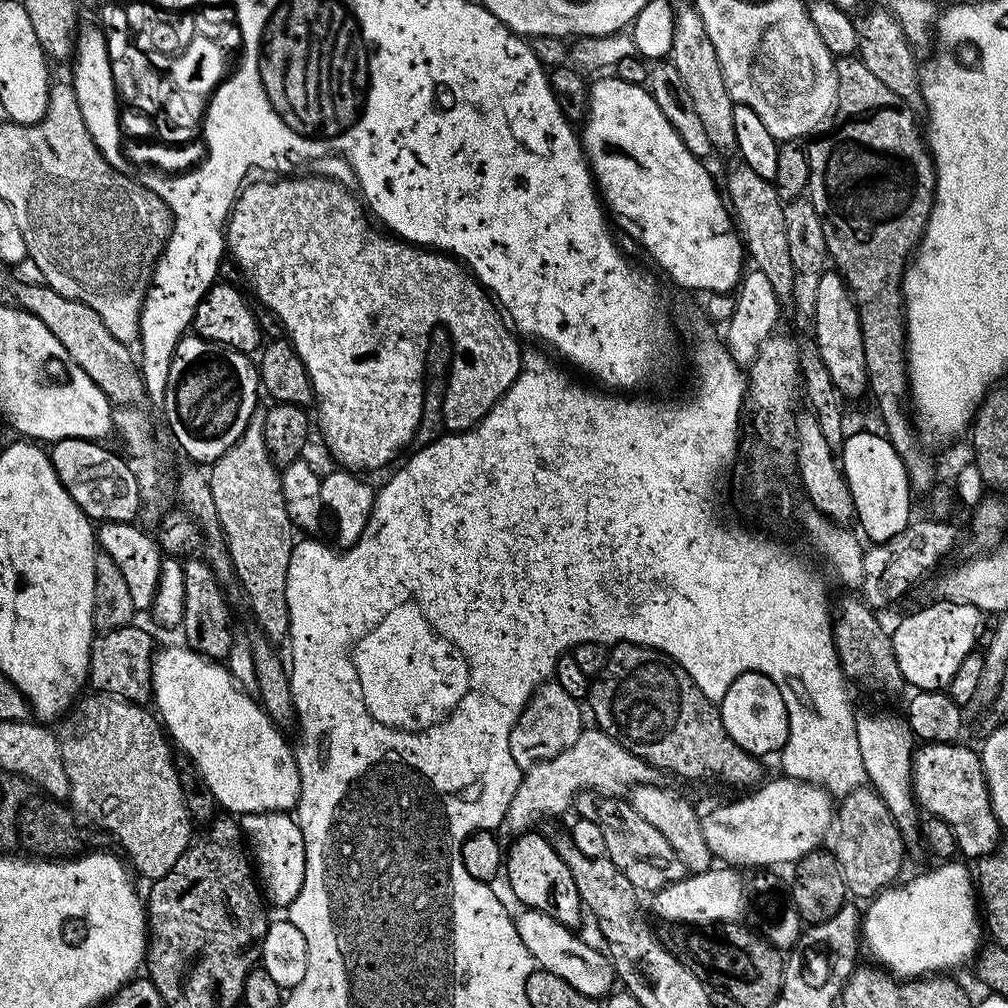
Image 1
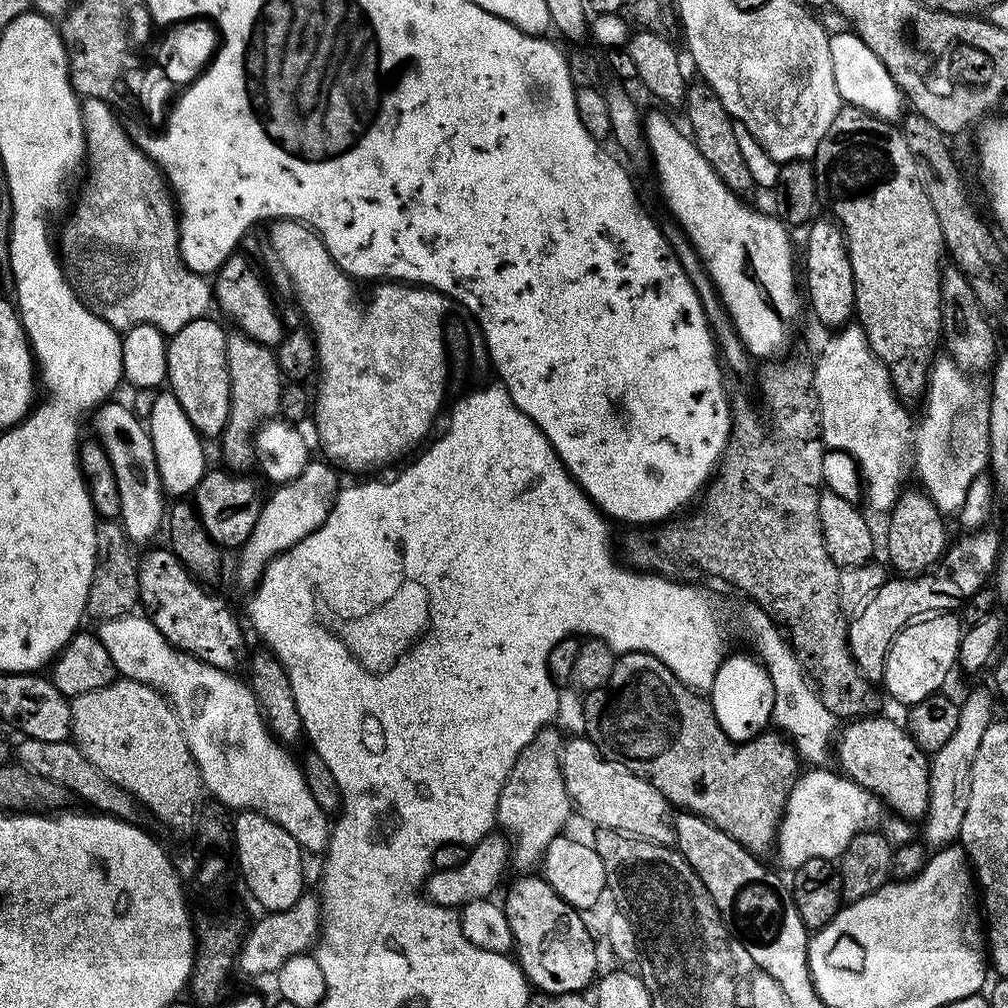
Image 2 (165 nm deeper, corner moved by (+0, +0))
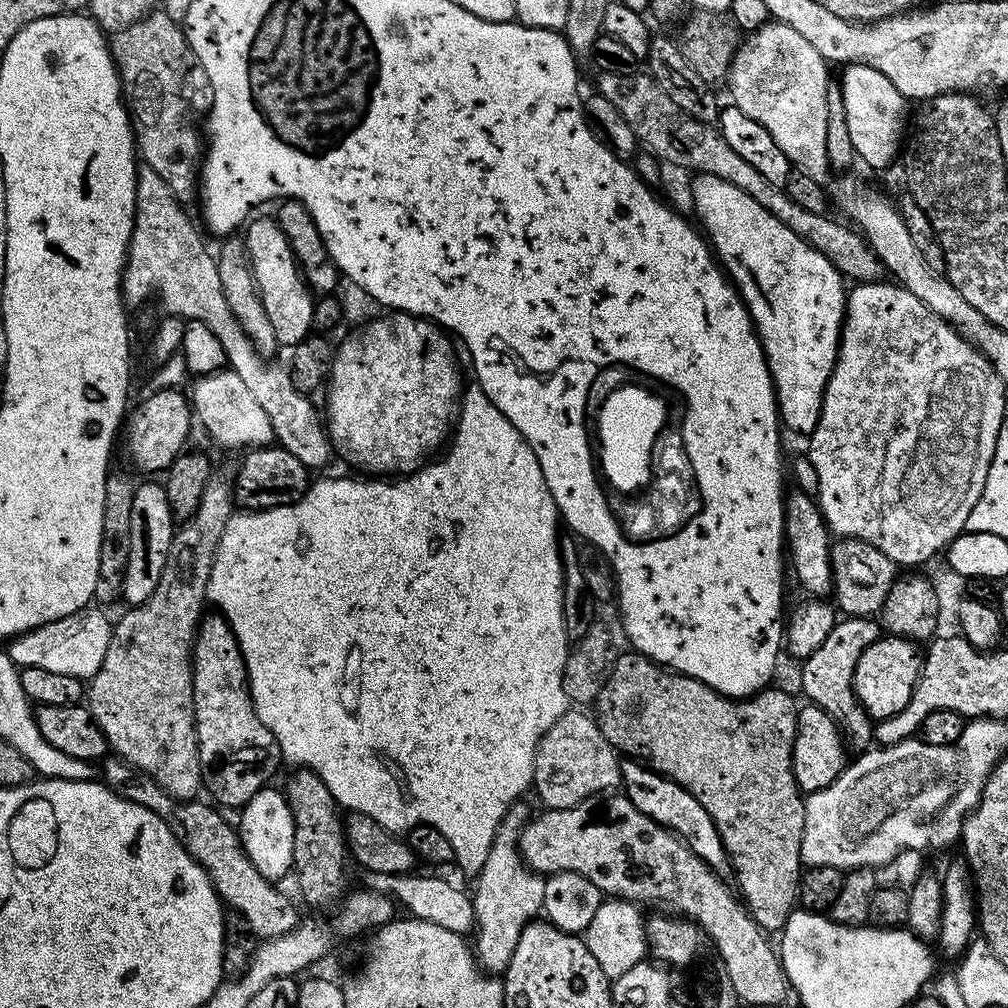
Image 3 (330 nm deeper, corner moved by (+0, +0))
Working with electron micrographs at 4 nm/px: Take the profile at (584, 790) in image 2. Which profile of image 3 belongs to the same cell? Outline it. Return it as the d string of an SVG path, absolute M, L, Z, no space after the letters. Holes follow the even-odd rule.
M569 710L546 730L538 742L534 758L532 782L534 792L540 795L545 809L573 808L591 796L611 793L621 787L621 757L616 749L606 742L595 719L584 710Z

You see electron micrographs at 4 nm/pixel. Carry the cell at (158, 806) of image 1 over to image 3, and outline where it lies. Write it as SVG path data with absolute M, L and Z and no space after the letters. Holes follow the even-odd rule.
M213 474L202 490L198 510L173 531L170 550L166 554L166 566L162 566L162 578L154 586L154 594L144 604L127 609L128 613L112 624L112 637L106 650L106 658L86 688L86 707L102 734L108 739L109 749L126 764L139 772L145 772L166 794L178 800L195 800L202 792L200 779L200 755L196 741L194 718L194 694L192 693L192 642L202 619L200 607L205 607L210 582L210 570L226 530L226 522L234 514L234 480L231 475Z

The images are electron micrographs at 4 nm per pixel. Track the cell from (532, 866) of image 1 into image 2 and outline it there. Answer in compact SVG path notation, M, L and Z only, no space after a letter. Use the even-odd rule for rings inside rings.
M520 874L517 880L508 888L508 893L502 899L502 907L512 931L512 943L514 945L514 959L524 972L529 985L537 993L557 996L558 994L570 994L571 992L583 993L584 987L591 985L597 979L596 972L596 944L592 941L592 932L584 925L584 920L577 909L572 908L550 886L540 874Z

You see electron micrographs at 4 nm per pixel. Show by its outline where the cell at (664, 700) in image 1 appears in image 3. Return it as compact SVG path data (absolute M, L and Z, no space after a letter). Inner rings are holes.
M631 650L621 651L616 657L616 665L606 682L602 686L602 694L594 701L594 719L596 725L602 730L606 742L616 749L617 753L623 754L628 758L639 758L648 767L654 769L658 774L662 774L667 780L678 782L682 790L694 794L698 798L702 810L710 814L714 826L724 843L724 849L728 855L728 863L731 871L736 872L736 884L739 895L746 905L749 914L752 915L752 921L763 928L765 933L776 934L781 931L787 921L787 916L794 909L798 900L800 890L800 878L802 875L802 834L804 833L804 802L805 793L801 792L798 782L794 778L792 769L792 755L794 754L794 738L796 737L796 727L798 726L798 703L788 692L783 692L780 688L765 686L759 692L747 697L736 698L723 696L722 693L714 691L710 686L706 686L701 680L696 680L693 676L683 676L681 672L674 672L670 668L656 664L646 656L640 655L639 652Z

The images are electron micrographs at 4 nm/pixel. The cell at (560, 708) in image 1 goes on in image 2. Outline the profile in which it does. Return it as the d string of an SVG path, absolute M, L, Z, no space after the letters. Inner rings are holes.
M545 726L529 744L518 754L506 782L502 786L502 794L498 798L496 824L504 827L510 841L510 864L520 874L541 863L546 846L555 836L565 831L564 823L568 815L573 815L572 800L562 778L560 769L560 749L562 735L556 726Z

